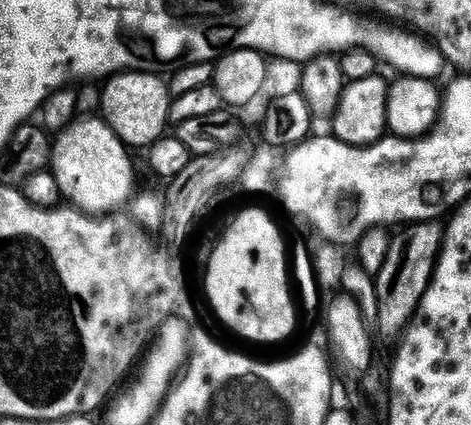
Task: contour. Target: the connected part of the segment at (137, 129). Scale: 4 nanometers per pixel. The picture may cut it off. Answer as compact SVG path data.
M129 70L113 74L103 83L99 113L109 128L129 148L151 148L154 143L165 137L167 130L164 129L170 126L172 92L169 83L160 78L163 77L156 72Z

